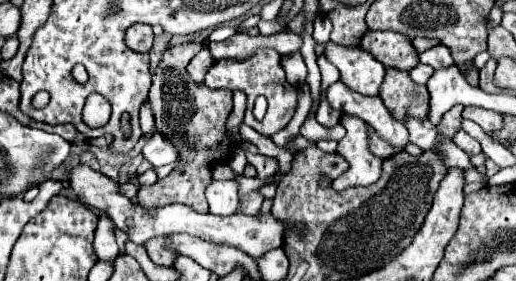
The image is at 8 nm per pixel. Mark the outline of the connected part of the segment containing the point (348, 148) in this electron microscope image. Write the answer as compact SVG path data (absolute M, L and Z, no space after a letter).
M348 114L340 120L340 124L346 128L346 136L338 142L336 152L347 160L349 168L333 181L332 188L334 190L344 190L344 188L352 188L352 186L374 184L382 174L382 160L372 156L369 150L368 126L364 124L364 120L356 118L356 116L348 116Z

